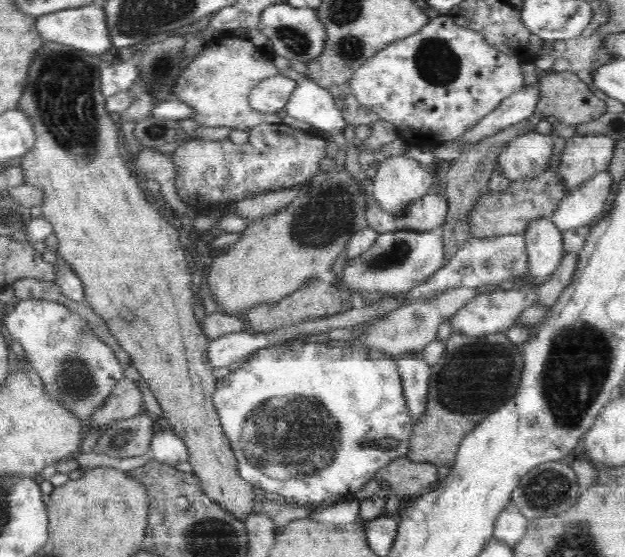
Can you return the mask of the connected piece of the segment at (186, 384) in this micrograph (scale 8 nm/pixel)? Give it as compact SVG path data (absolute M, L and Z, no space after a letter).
M46 40L43 47L37 51L29 75L27 75L27 85L23 91L23 97L16 103L19 110L24 113L29 113L28 117L31 124L34 126L35 143L31 149L21 156L21 164L19 168L23 171L23 183L43 188L44 196L41 201L41 216L53 225L53 231L58 238L58 256L67 263L67 266L79 276L84 287L84 295L86 300L94 309L94 312L100 316L108 329L118 341L119 345L130 355L130 361L137 371L142 375L148 384L151 393L157 399L163 415L162 423L167 425L185 442L189 452L189 464L193 467L194 475L201 482L201 488L205 496L212 498L223 510L231 514L235 519L245 520L249 515L254 514L253 508L255 505L254 485L244 481L238 473L238 462L234 451L230 446L229 438L223 431L217 410L215 409L212 397L215 391L218 379L213 374L214 367L208 362L208 343L209 338L204 334L204 331L199 326L199 322L195 318L193 312L193 291L191 290L191 271L186 261L186 252L183 245L179 241L179 230L176 230L159 214L155 203L149 204L147 194L144 188L137 183L135 176L127 168L127 160L121 156L119 152L119 125L110 117L110 112L106 108L105 96L101 91L100 71L101 61L97 55L91 53L83 53L83 51L75 51L75 49L67 49L67 46Z

